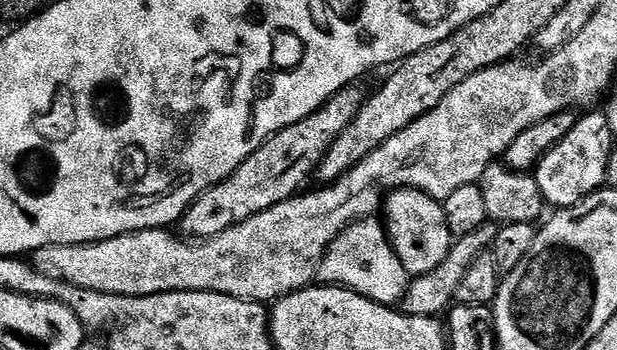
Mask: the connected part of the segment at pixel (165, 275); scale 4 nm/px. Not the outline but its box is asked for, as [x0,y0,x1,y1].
[32,49,599,301]

